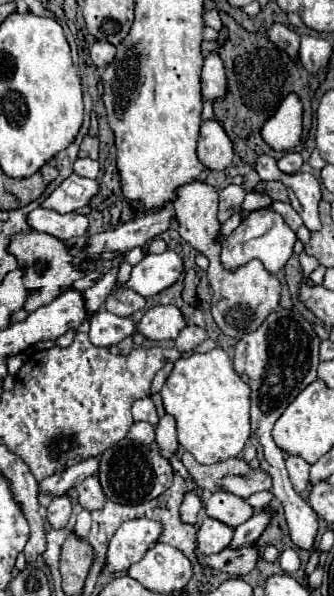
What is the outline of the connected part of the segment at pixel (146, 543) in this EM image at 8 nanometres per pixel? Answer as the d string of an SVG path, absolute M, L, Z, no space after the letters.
M149 518L127 520L119 526L115 536L109 542L107 552L107 570L119 572L127 570L131 564L139 562L157 538L161 536L161 522Z

